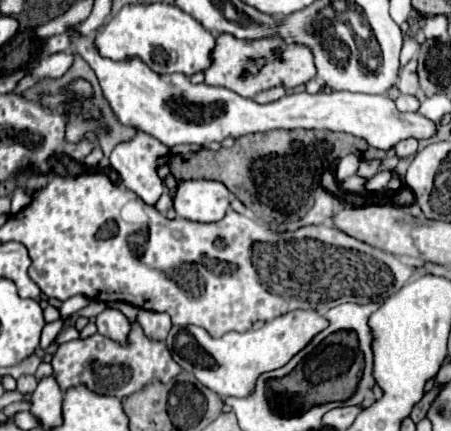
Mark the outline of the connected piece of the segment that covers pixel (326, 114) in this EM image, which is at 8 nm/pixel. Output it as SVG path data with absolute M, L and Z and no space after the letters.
M74 36L74 50L90 64L96 72L104 98L108 100L114 116L122 126L130 126L134 130L142 130L154 138L158 138L168 148L178 144L196 144L208 146L210 142L222 142L224 138L240 138L250 132L268 132L278 128L326 128L334 132L348 132L352 136L364 138L370 146L390 150L400 140L406 138L430 138L434 134L434 122L426 120L418 112L398 112L394 102L388 96L378 94L352 94L352 92L292 92L274 104L254 104L254 100L246 100L228 88L214 88L208 84L192 84L188 76L182 74L156 74L152 72L140 58L128 60L106 60L94 52L94 44L90 44L92 36Z

